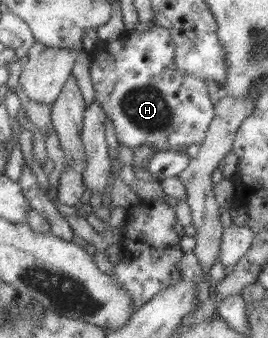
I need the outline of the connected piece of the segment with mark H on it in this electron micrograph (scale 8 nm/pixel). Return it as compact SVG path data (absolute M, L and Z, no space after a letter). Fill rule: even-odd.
M154 24L148 31L128 31L112 42L100 40L89 58L95 100L115 125L119 142L132 150L146 146L157 152L176 151L180 145L190 146L205 141L207 129L215 116L215 105L208 96L204 79L177 70L174 42L165 27Z

